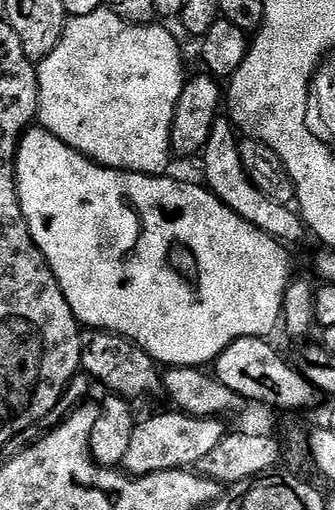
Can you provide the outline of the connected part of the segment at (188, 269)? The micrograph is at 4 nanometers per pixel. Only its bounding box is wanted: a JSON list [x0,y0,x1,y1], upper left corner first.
[16,128,293,368]

